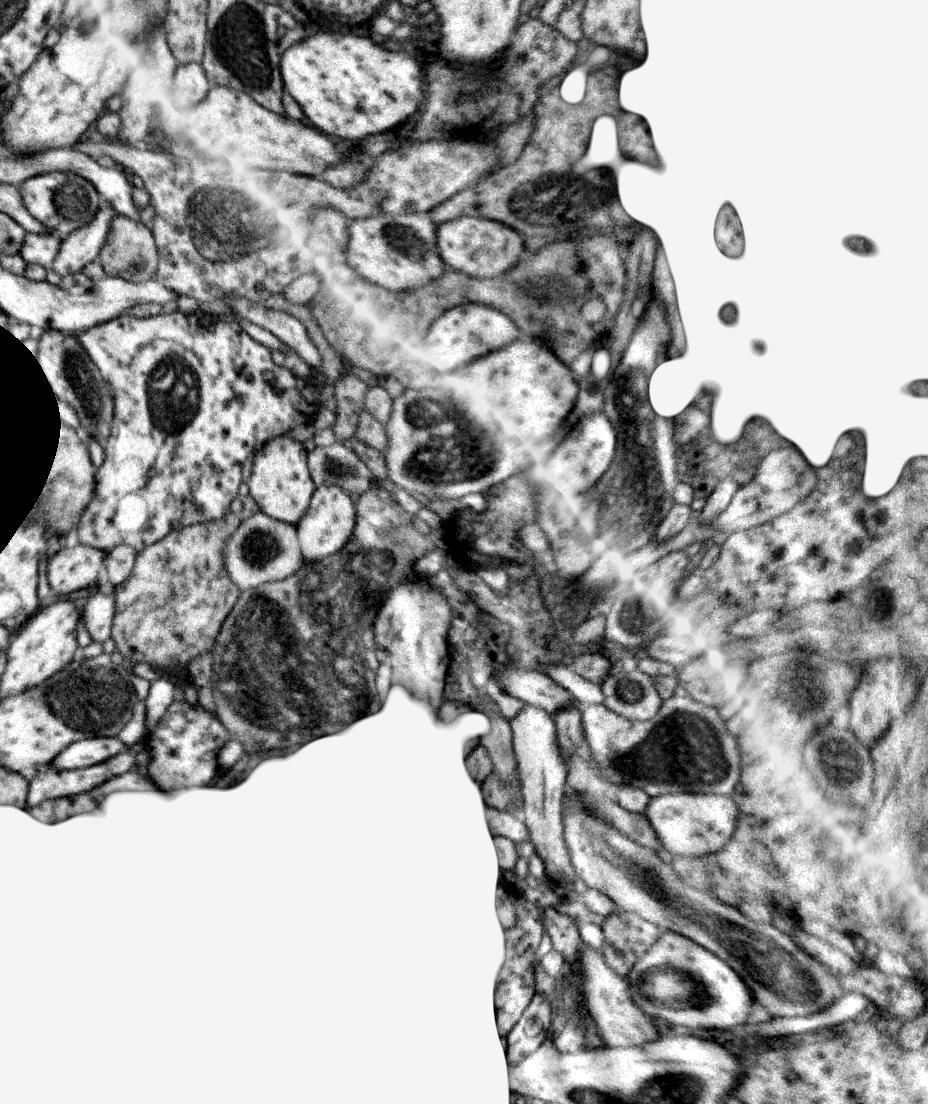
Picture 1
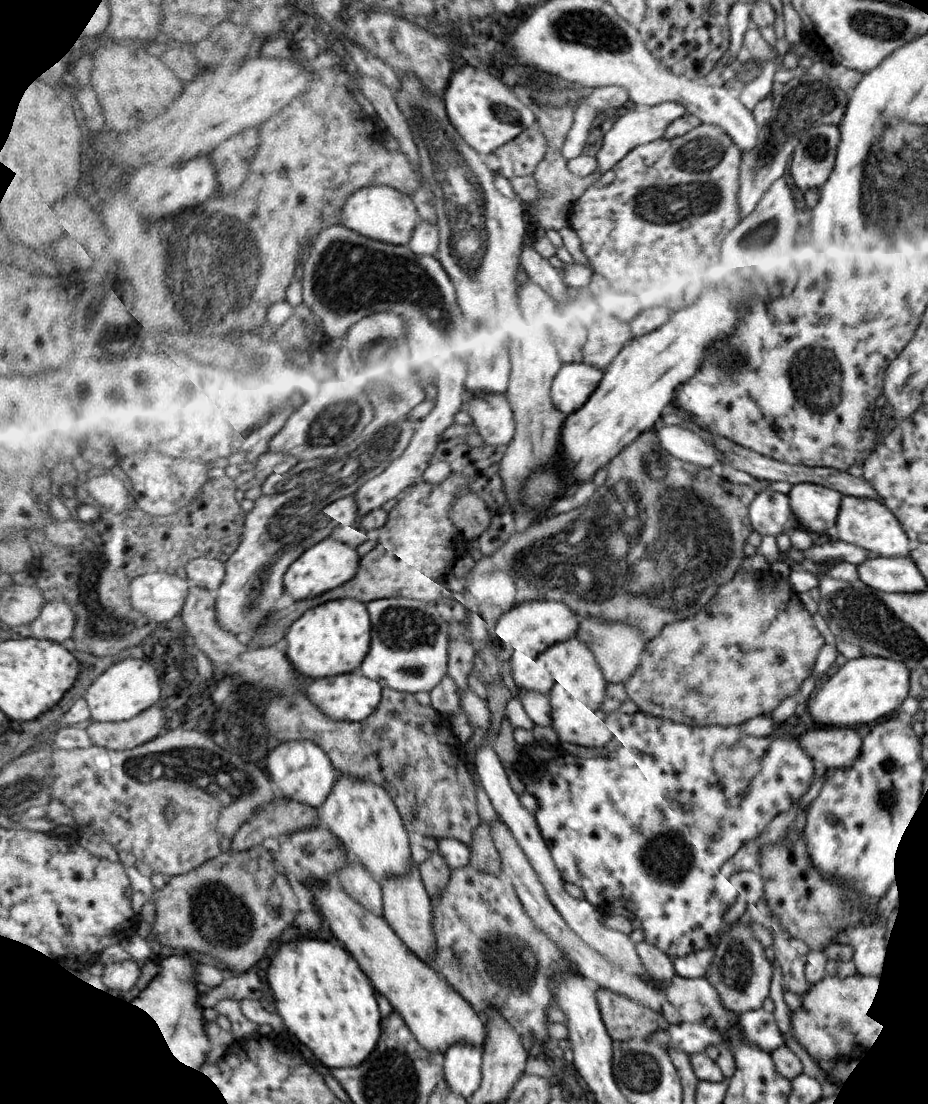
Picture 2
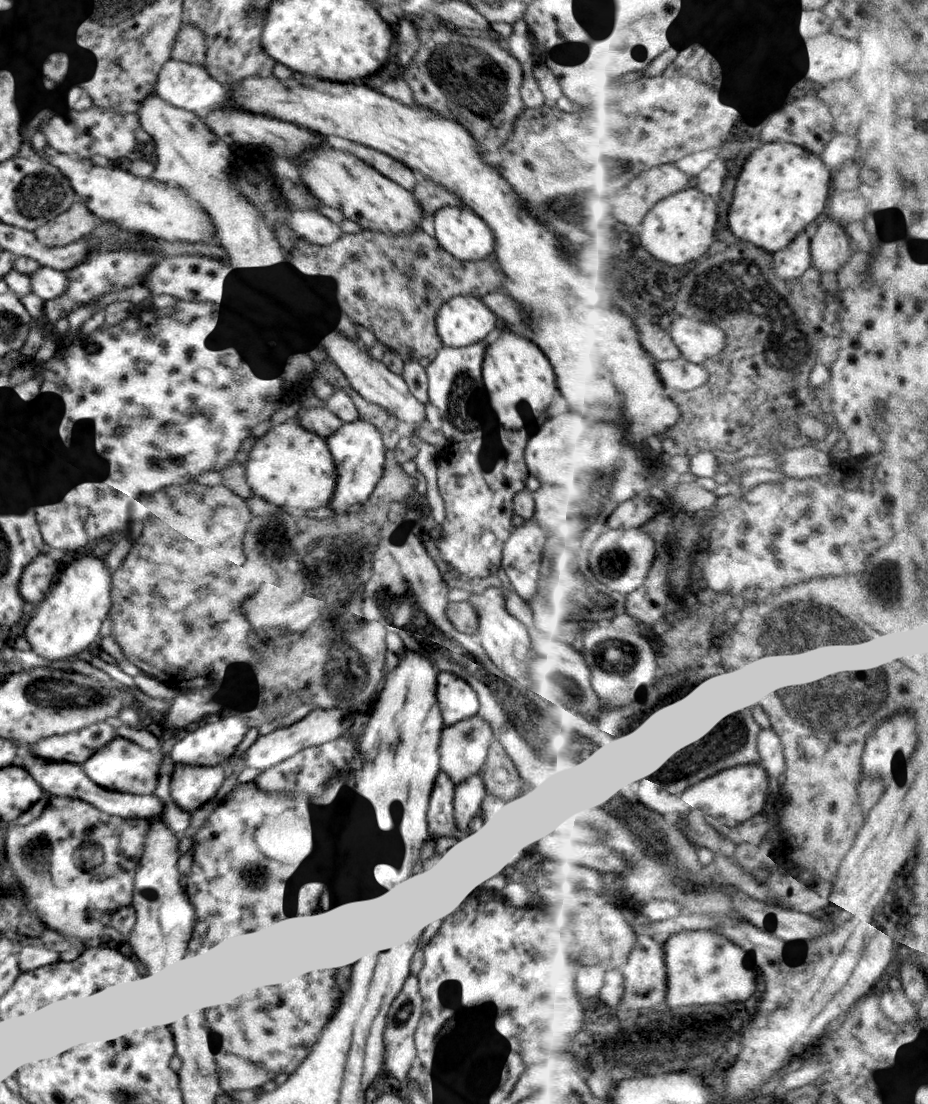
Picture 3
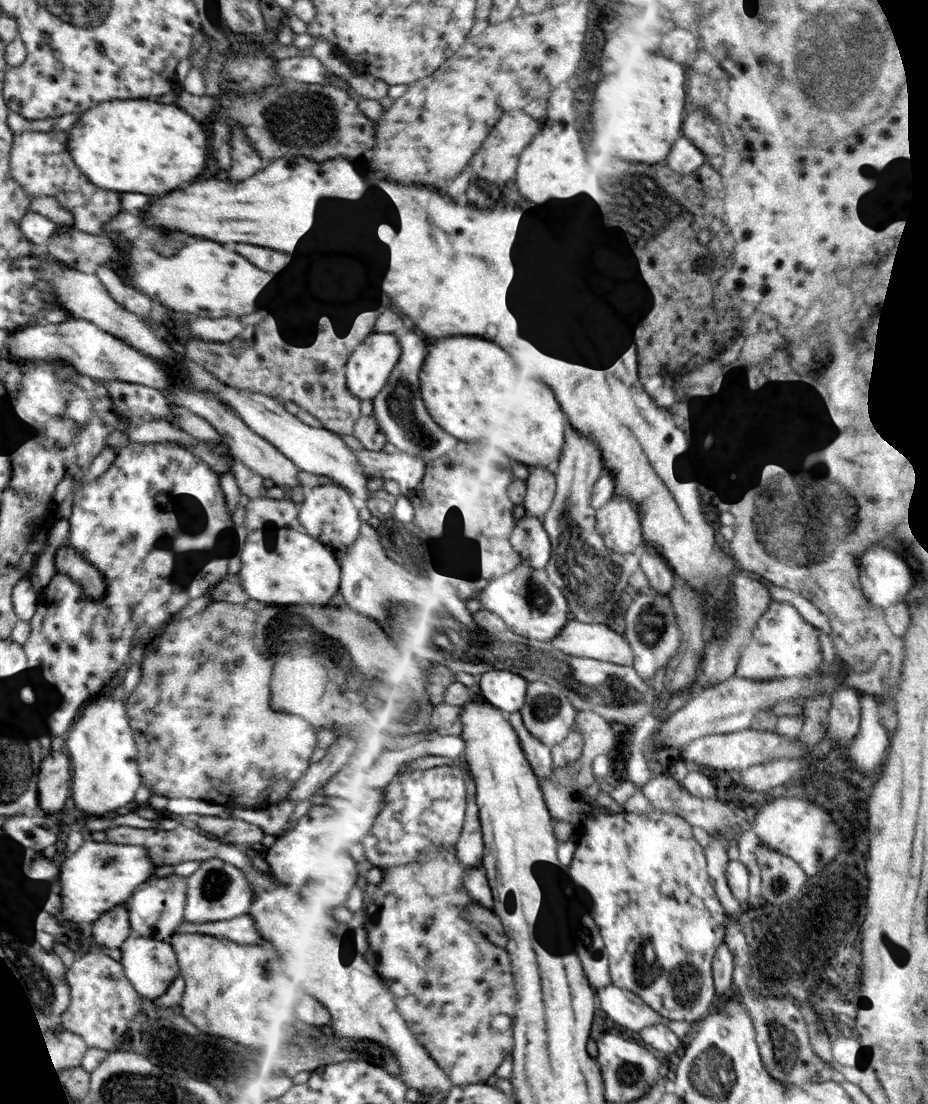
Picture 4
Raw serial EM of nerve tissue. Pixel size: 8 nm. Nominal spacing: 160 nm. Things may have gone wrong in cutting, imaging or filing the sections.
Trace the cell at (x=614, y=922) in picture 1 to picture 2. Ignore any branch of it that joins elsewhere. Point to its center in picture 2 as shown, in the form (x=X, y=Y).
(x=516, y=159)

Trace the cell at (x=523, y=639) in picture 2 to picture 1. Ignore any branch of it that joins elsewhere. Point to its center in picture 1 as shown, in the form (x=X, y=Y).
(x=330, y=520)

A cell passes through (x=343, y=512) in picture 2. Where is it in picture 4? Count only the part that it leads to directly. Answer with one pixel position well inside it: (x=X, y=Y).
(x=542, y=488)

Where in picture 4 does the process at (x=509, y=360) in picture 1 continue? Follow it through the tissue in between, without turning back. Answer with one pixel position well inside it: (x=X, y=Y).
(x=468, y=386)

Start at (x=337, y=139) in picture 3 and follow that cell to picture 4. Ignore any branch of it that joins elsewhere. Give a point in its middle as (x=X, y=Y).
(x=272, y=261)

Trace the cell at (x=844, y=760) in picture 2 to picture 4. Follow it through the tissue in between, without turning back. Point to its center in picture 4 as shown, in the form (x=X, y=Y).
(x=54, y=788)

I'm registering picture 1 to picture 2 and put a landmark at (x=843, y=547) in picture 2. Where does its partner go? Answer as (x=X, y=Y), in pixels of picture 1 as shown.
(x=135, y=755)

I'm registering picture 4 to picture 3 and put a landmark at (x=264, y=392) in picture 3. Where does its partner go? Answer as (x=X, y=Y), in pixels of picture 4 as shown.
(x=228, y=503)

